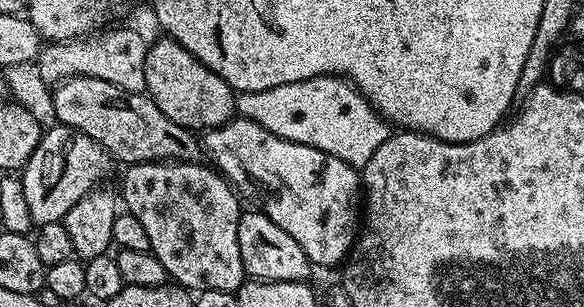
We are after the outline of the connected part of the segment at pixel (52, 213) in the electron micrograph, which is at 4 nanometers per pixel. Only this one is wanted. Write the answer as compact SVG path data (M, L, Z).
M56 124L47 128L36 151L32 151L28 163L20 170L24 200L28 202L35 226L56 223L66 217L72 206L84 199L84 195L105 182L102 180L109 175L110 165L110 154L103 151L96 139L88 139L88 135L67 125Z

